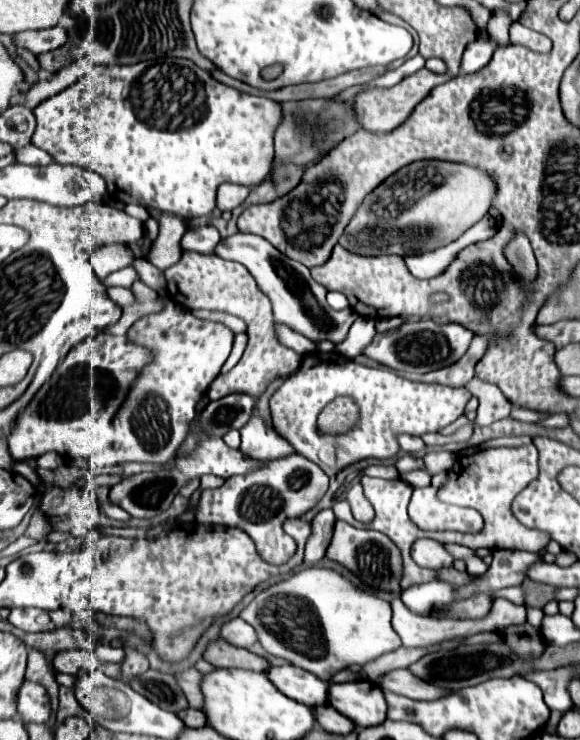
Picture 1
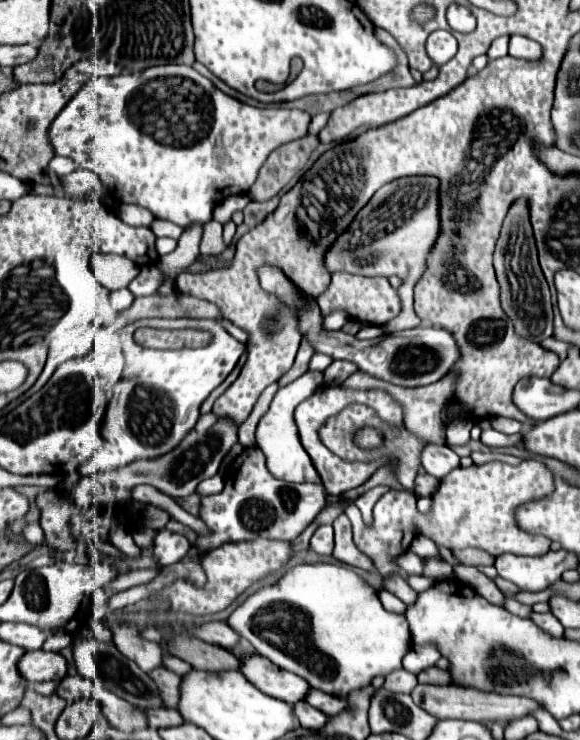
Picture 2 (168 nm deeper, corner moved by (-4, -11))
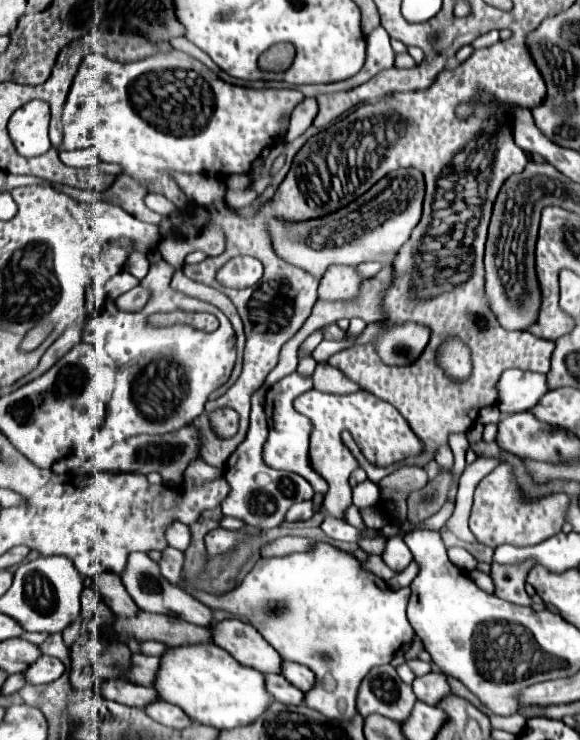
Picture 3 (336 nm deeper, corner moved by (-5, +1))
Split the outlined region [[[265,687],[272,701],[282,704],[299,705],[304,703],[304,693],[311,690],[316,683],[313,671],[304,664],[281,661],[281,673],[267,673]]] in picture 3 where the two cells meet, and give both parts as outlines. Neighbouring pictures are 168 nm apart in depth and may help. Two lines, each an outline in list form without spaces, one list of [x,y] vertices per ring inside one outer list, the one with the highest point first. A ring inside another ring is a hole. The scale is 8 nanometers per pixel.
[[[282,660],[281,675],[303,693],[311,690],[316,683],[313,671],[298,662]]]
[[[267,673],[265,675],[265,687],[272,697],[272,701],[282,702],[282,704],[299,705],[304,703],[304,693],[290,684],[280,674]]]

